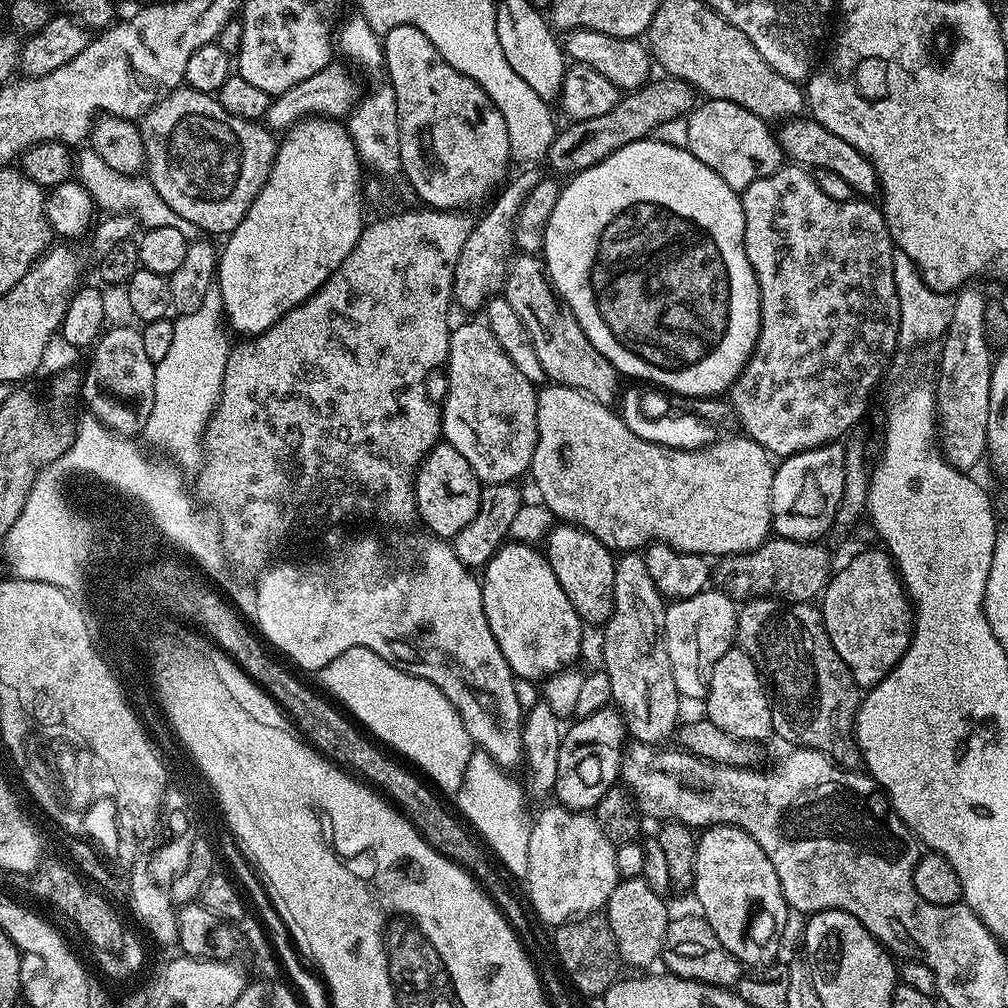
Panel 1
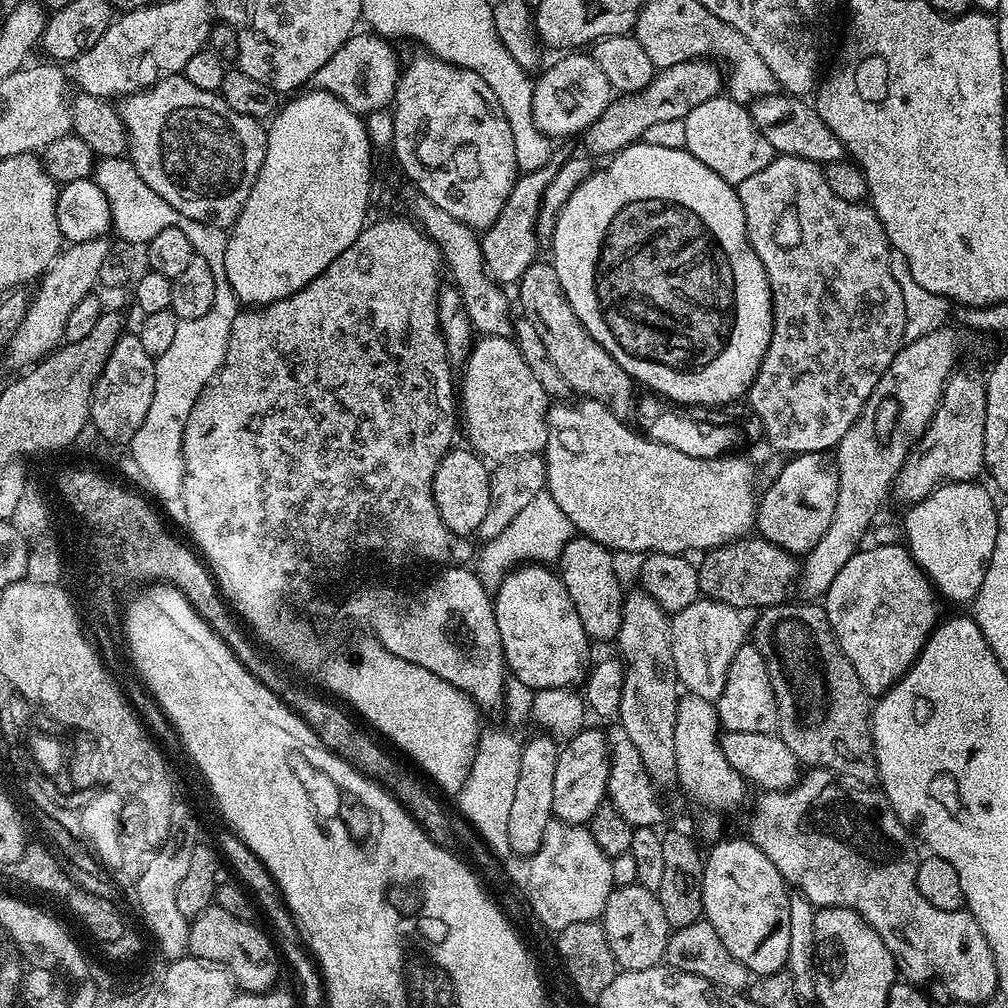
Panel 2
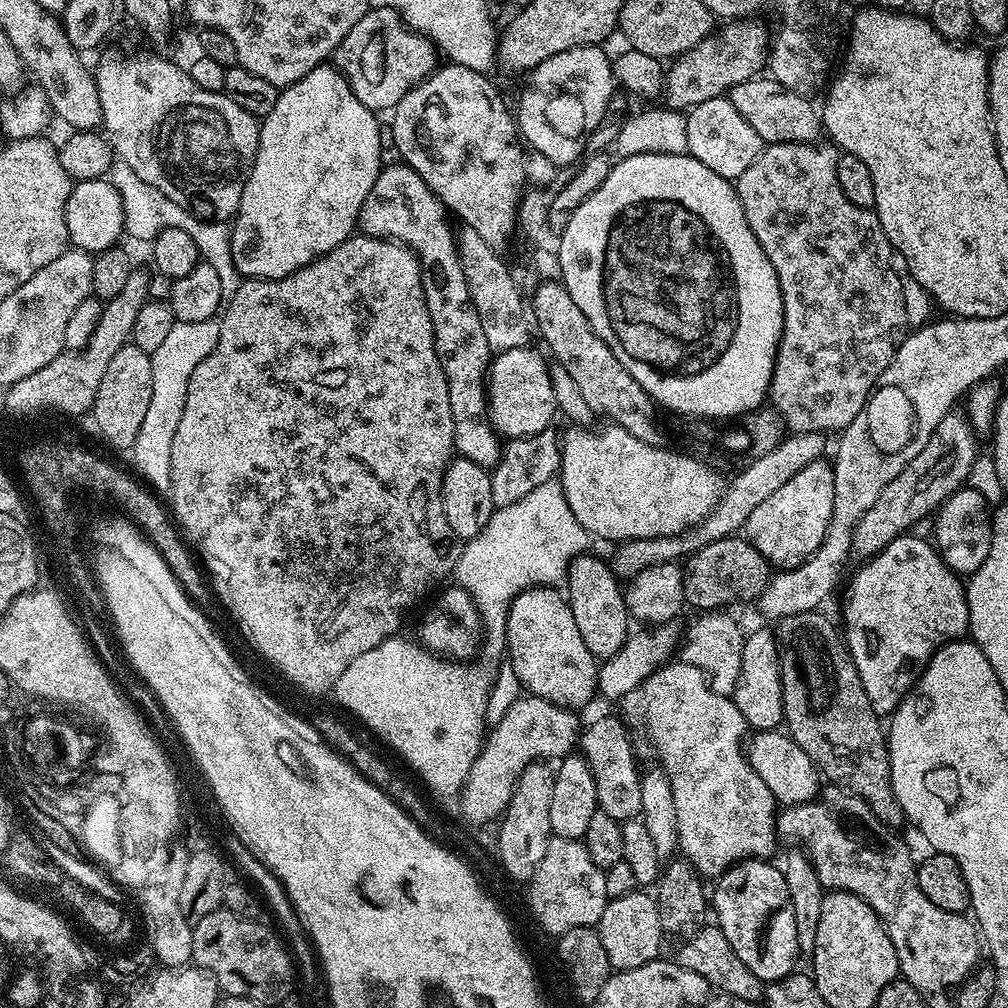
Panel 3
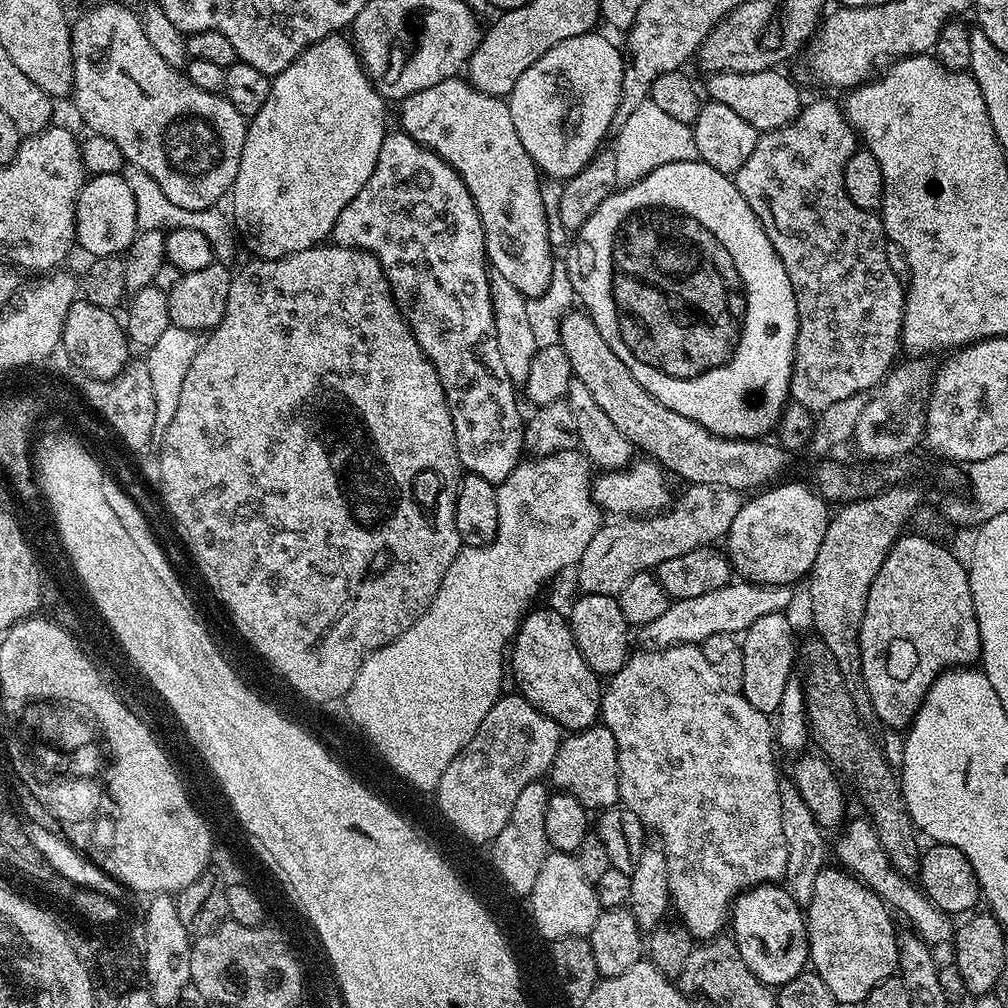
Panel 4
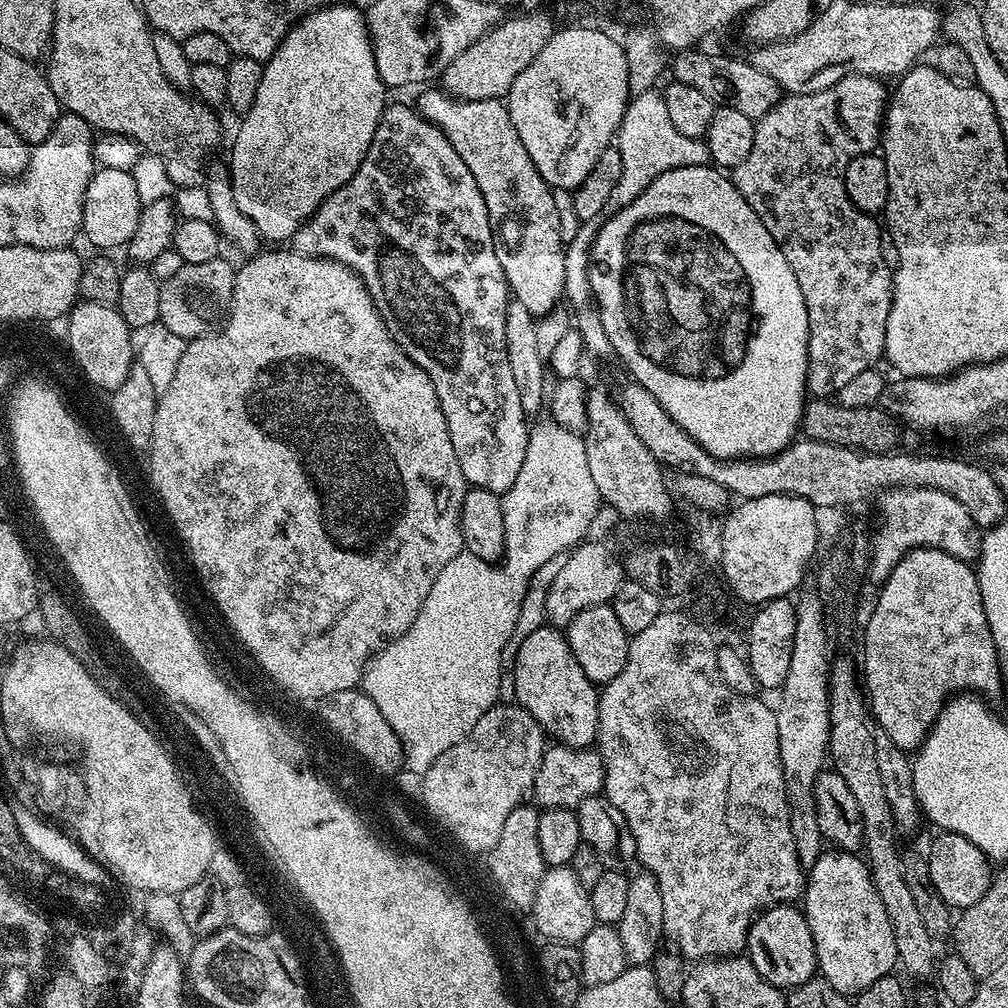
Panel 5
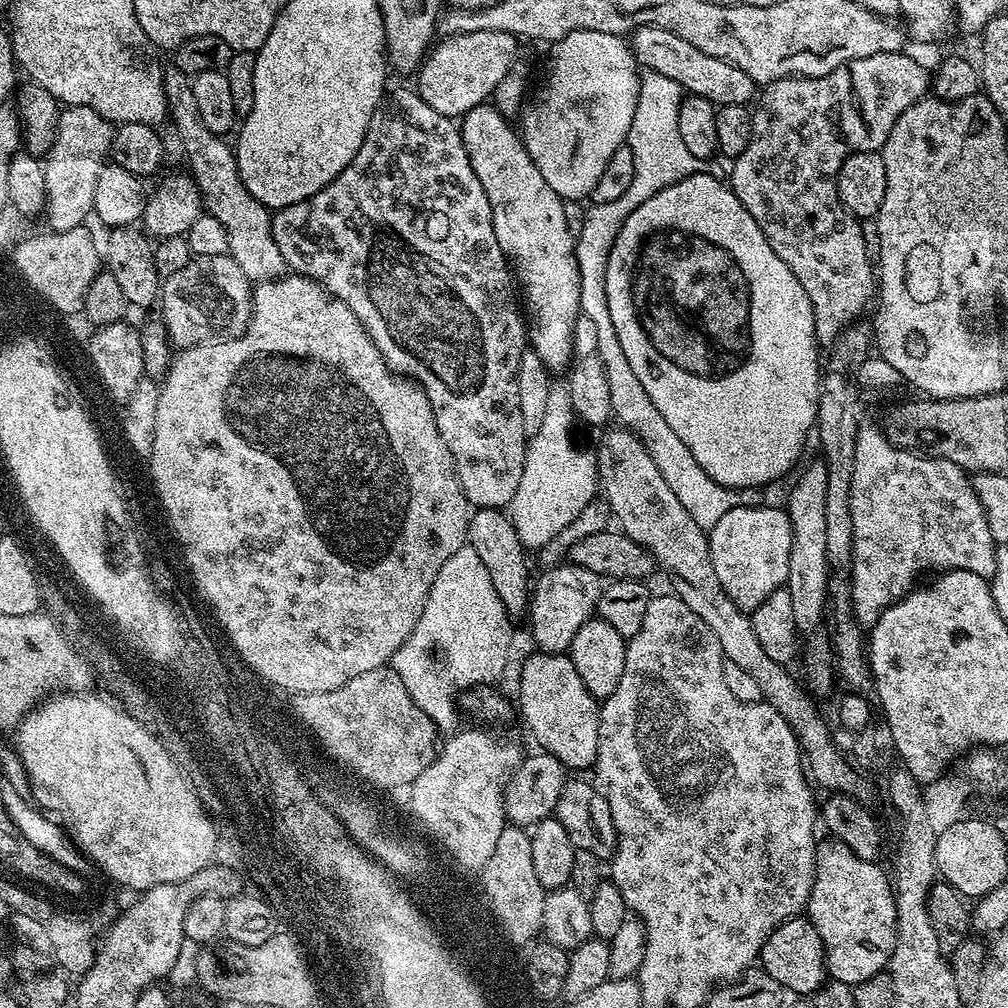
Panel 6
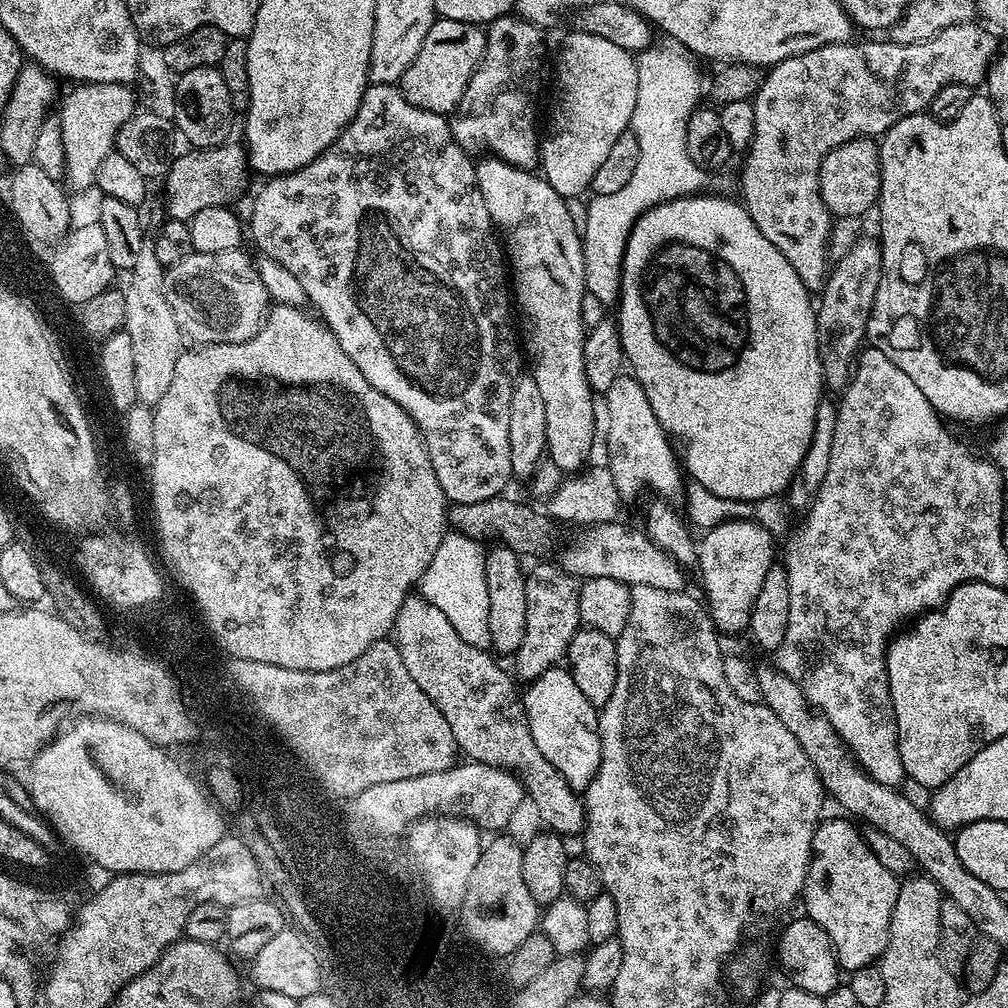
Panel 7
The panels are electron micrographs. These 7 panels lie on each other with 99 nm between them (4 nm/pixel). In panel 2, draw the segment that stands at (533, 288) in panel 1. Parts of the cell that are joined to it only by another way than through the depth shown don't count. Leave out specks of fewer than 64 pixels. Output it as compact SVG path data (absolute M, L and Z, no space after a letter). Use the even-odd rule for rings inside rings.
M537 262L532 264L526 274L518 282L520 288L520 308L523 319L534 322L534 330L546 345L546 354L550 354L550 362L566 378L569 389L577 392L577 397L598 402L610 414L618 419L631 421L632 411L636 408L636 391L638 385L604 347L582 326L578 314L570 306L566 294L562 290L562 282L558 282L558 274L551 263Z

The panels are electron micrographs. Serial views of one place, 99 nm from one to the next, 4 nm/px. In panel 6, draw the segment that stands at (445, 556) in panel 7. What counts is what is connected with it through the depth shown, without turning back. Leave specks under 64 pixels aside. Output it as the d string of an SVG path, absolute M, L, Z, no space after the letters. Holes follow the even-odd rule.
M467 546L450 554L450 558L442 562L442 570L438 570L434 586L430 586L420 621L390 661L390 667L402 680L410 698L414 698L416 705L434 721L441 733L451 733L459 725L456 723L462 717L458 707L461 693L477 686L495 685L495 680L503 674L508 664L508 651L512 648L511 623L508 611L502 606L502 598L498 598L498 590L494 590L490 583L490 574L486 574L486 566L482 566L482 558L478 558L478 554Z

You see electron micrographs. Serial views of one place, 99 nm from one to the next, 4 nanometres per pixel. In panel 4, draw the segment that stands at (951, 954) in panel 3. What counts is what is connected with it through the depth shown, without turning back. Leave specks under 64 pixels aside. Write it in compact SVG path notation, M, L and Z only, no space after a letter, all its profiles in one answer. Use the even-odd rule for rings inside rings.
M849 819L846 824L848 828L848 837L834 848L839 867L844 871L852 873L853 876L864 881L869 888L873 888L879 896L884 899L893 913L905 916L912 923L911 931L925 941L929 946L936 946L943 940L951 941L954 936L954 924L951 924L949 913L938 910L928 901L927 896L909 877L898 874L886 854L882 850L882 842L876 833L876 827L867 819L861 820Z

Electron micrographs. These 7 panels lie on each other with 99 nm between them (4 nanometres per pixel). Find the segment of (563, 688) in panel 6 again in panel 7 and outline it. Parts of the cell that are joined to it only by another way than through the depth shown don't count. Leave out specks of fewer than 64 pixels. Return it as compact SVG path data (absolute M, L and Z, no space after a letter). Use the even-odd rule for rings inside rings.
M564 666L546 670L546 674L531 681L525 688L528 689L522 692L524 717L542 758L546 758L546 762L550 762L550 766L554 766L554 770L562 774L572 788L587 789L600 765L598 709L587 701L582 690L578 690L571 671Z

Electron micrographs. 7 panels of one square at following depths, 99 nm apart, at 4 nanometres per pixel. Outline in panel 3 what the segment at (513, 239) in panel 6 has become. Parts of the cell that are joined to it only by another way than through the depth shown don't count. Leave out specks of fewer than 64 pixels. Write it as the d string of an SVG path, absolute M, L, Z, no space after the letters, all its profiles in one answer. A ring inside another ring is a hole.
M451 62L445 63L445 65L445 68L444 65L437 67L436 71L433 72L428 79L421 82L421 84L414 85L414 87L396 103L396 107L391 113L391 116L393 115L392 144L396 147L397 154L400 155L397 157L420 175L422 182L426 182L426 186L430 186L430 190L444 203L445 208L448 209L449 213L451 213L455 219L457 216L463 226L475 230L475 232L479 233L479 236L482 237L483 241L488 242L492 248L500 250L503 249L503 244L511 238L512 232L514 236L514 233L517 231L518 213L520 211L522 197L526 191L526 181L524 178L525 149L518 139L518 125L510 108L508 112L507 106L504 105L504 100L500 97L499 90L484 77L485 73L483 71L475 72L466 66Z

